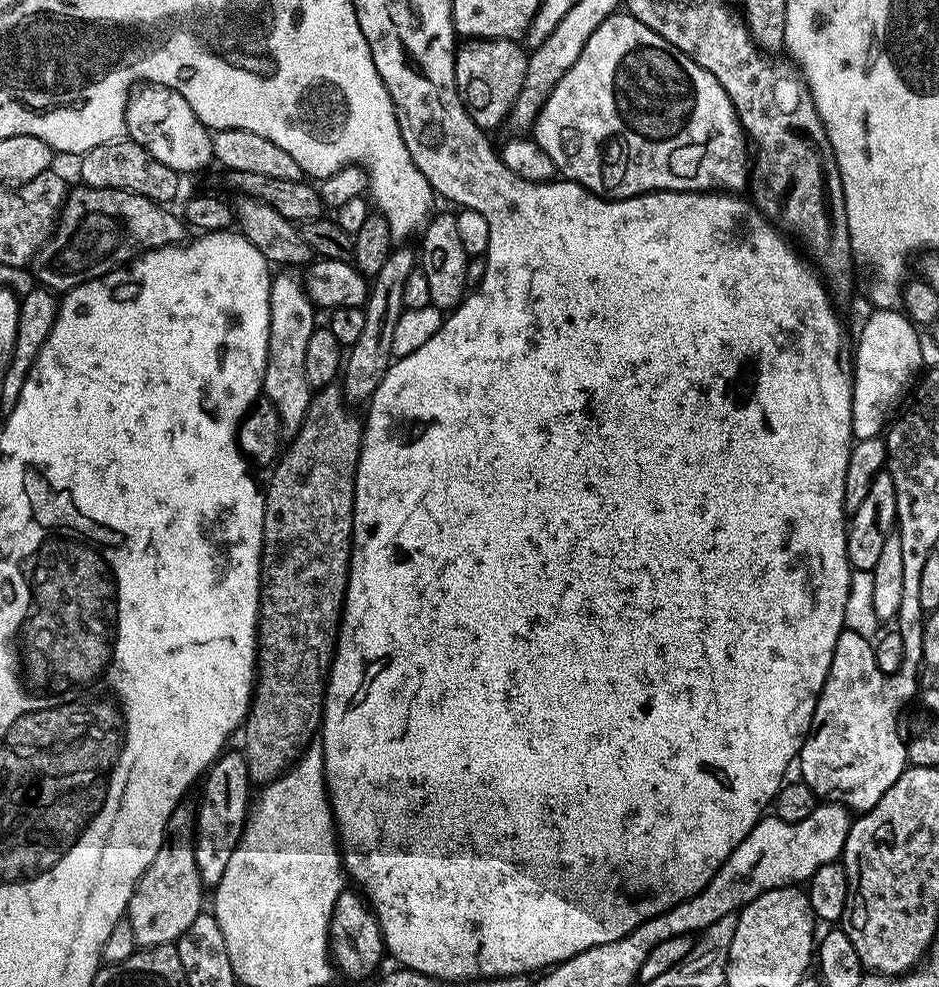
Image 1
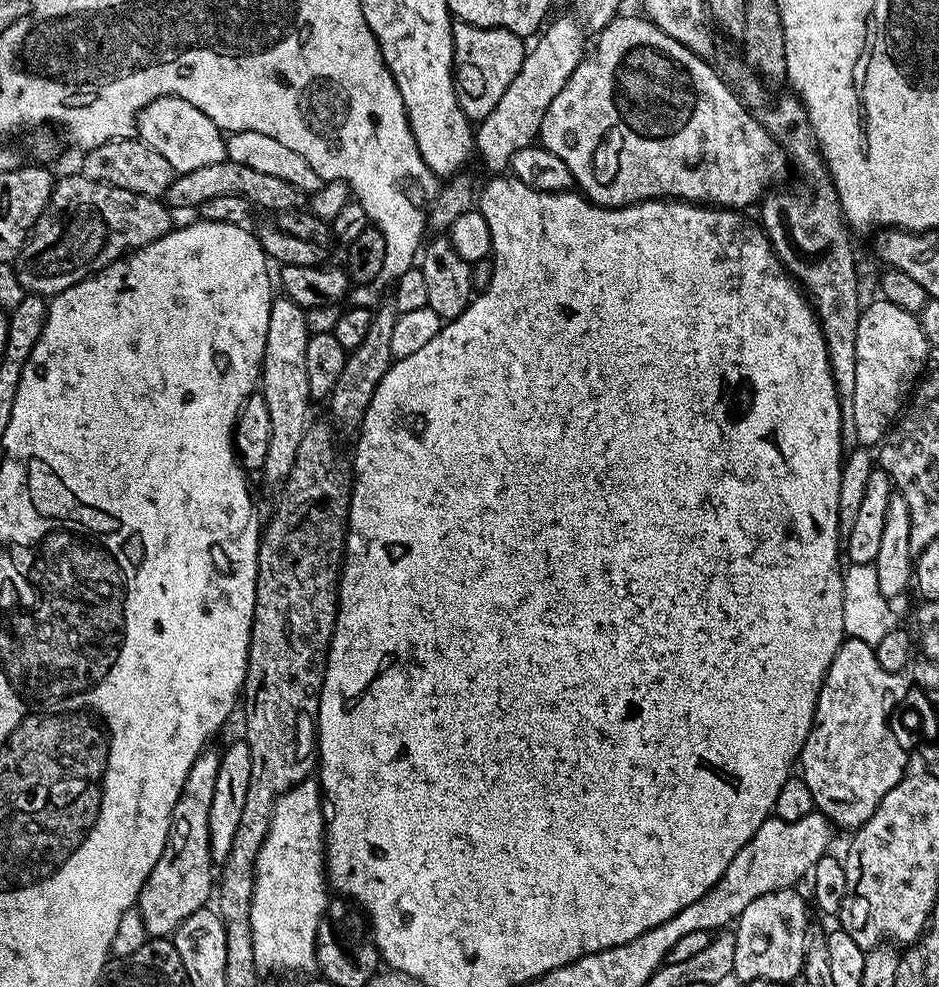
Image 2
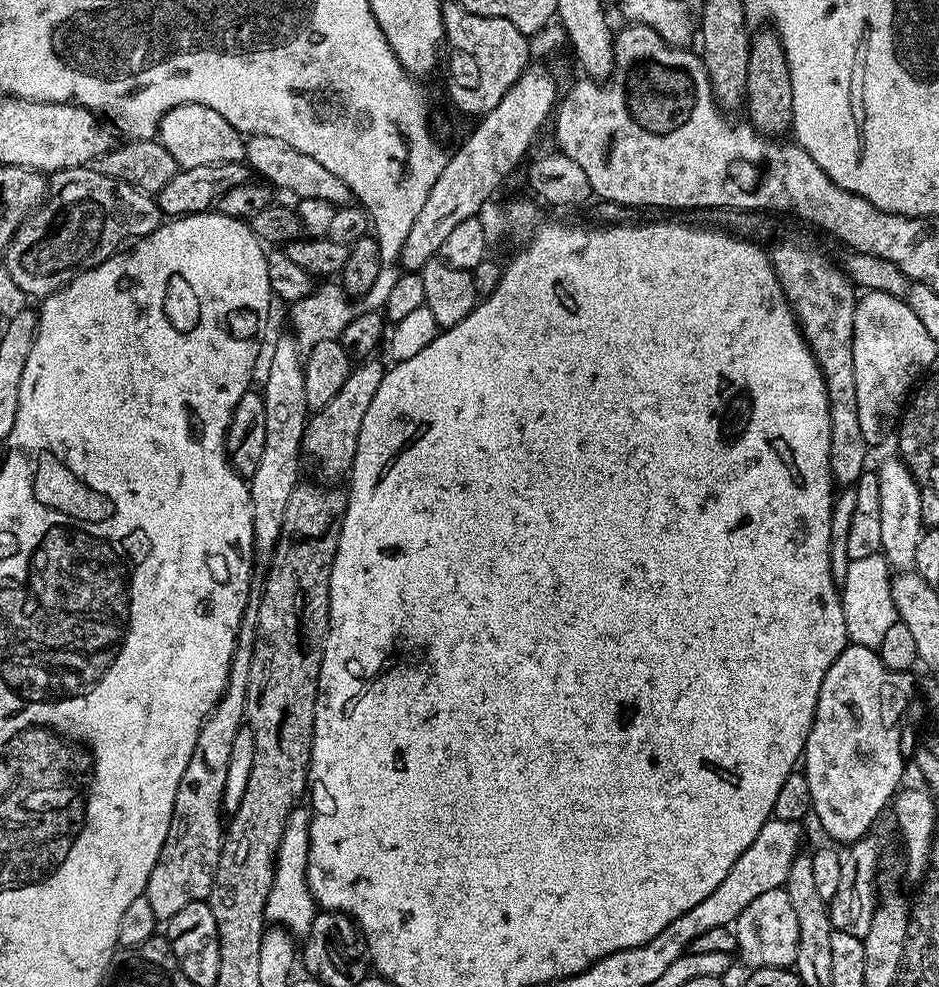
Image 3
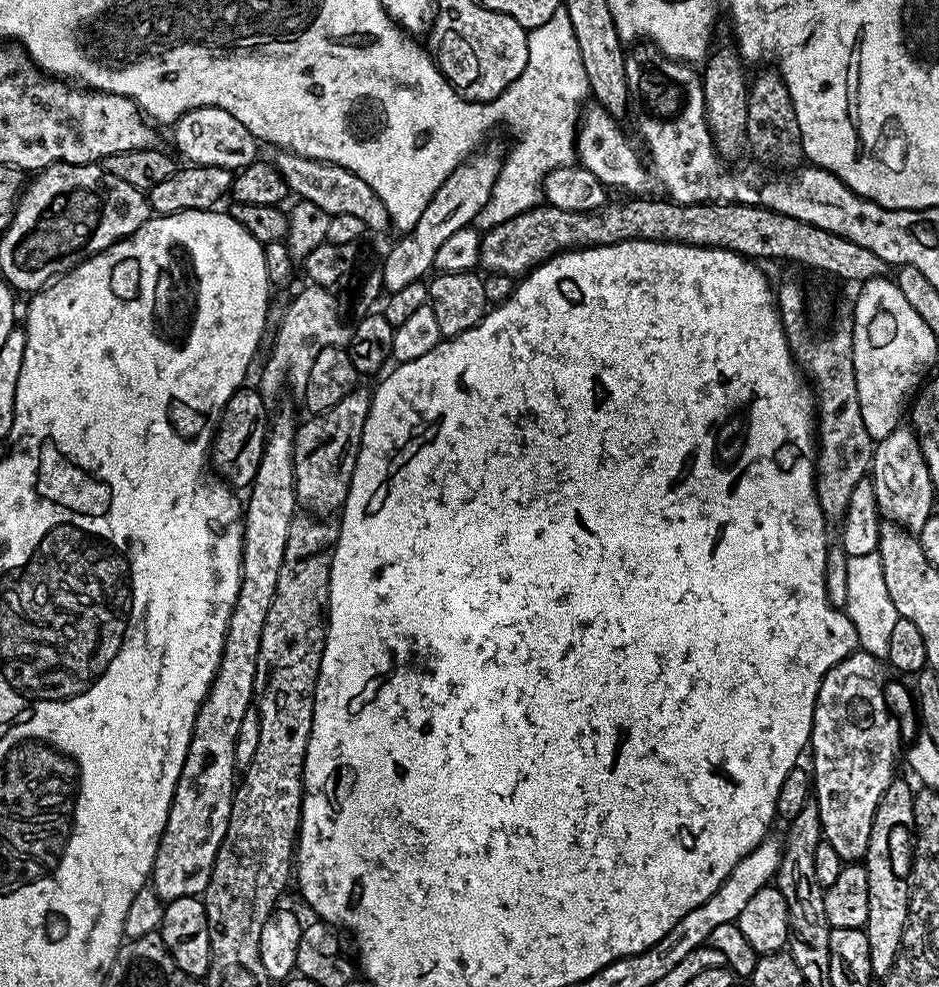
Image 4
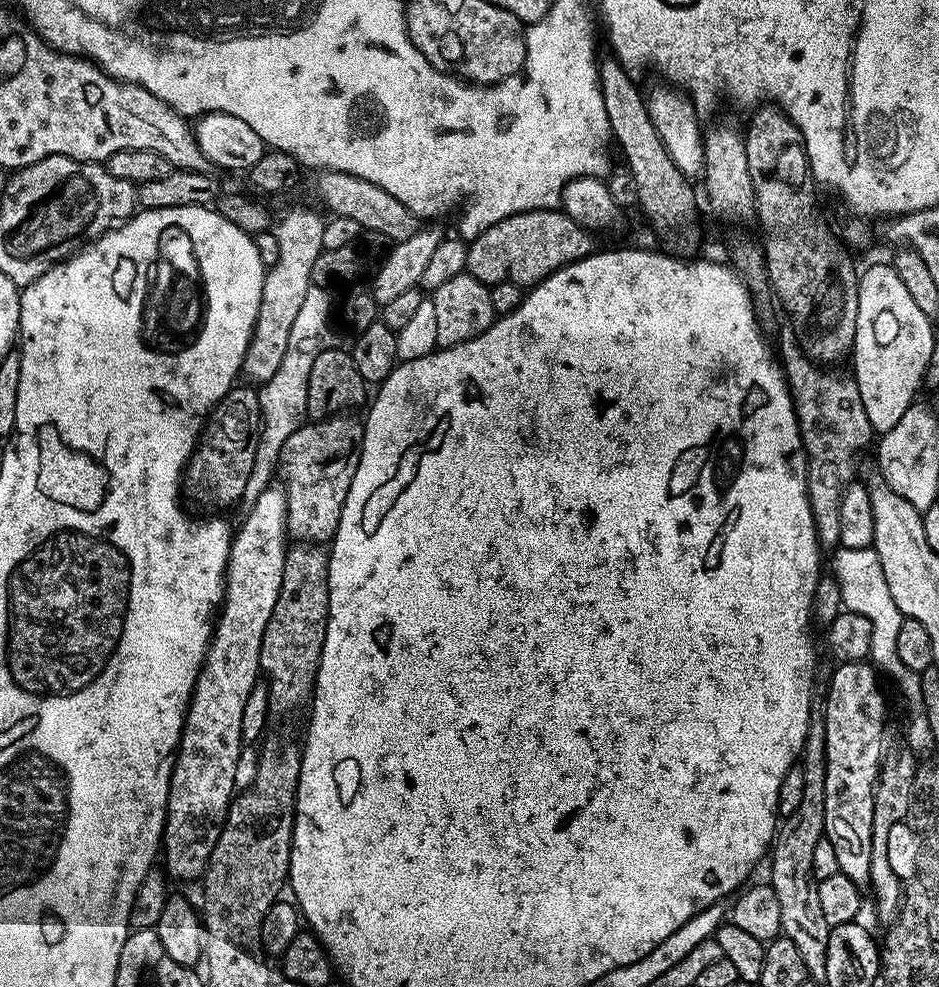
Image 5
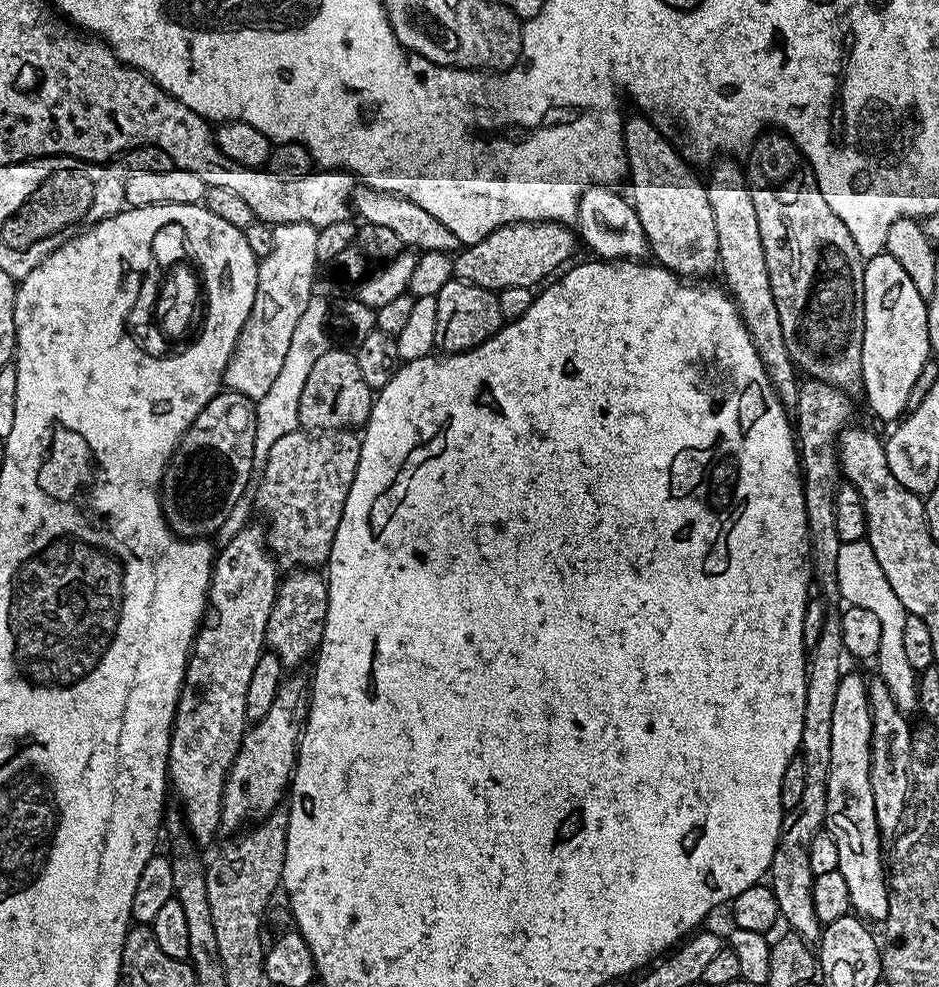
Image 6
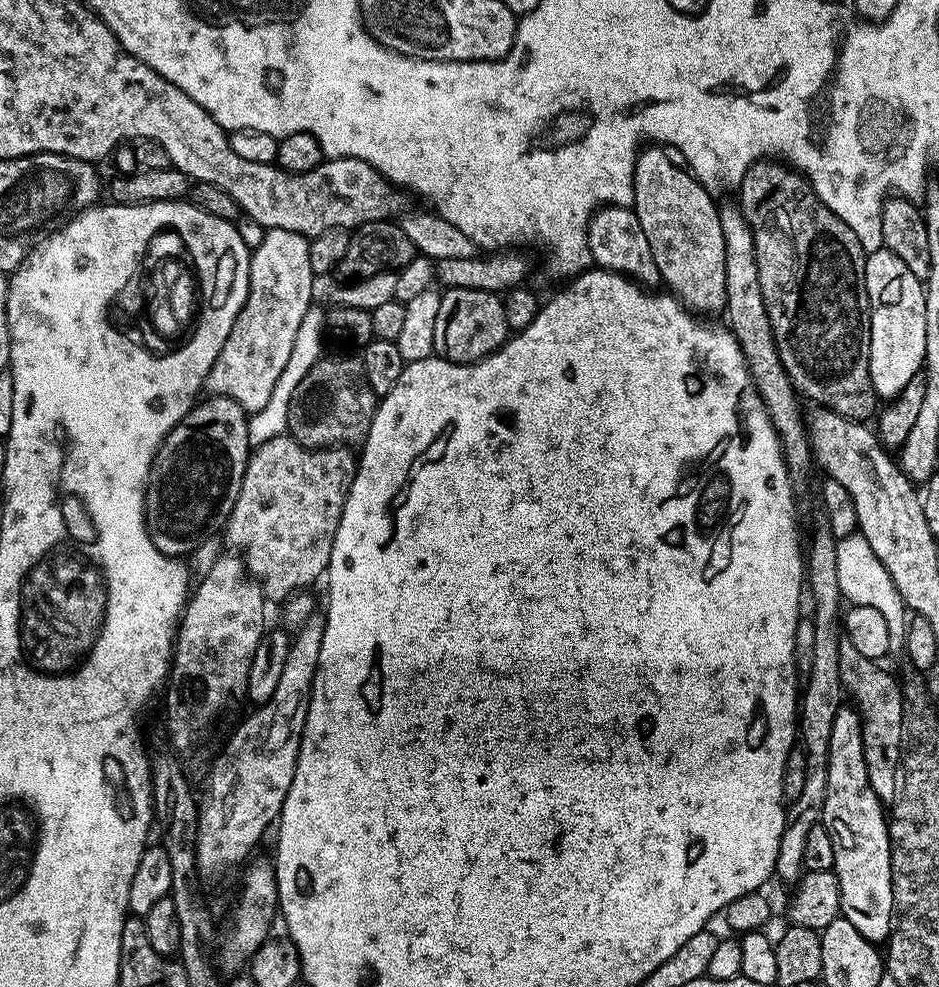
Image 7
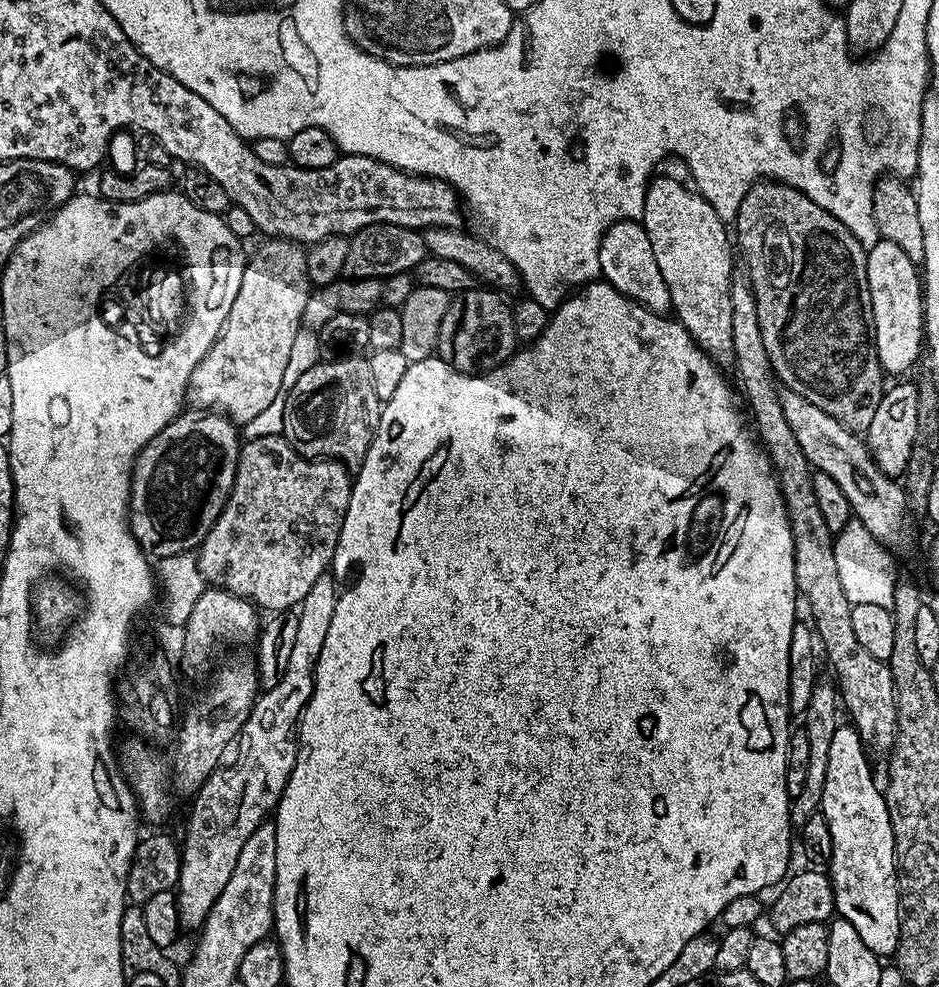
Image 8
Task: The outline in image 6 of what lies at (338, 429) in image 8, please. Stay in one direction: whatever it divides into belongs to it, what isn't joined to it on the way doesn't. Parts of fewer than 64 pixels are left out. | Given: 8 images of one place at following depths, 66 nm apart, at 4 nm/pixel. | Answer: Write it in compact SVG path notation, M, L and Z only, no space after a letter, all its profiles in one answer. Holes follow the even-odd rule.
M343 347L340 348L332 348L324 353L321 351L316 361L306 369L308 373L306 387L302 390L302 398L298 398L298 418L301 429L356 430L359 429L359 424L360 427L367 425L368 419L372 417L374 389L366 386L362 374L358 371L355 355Z

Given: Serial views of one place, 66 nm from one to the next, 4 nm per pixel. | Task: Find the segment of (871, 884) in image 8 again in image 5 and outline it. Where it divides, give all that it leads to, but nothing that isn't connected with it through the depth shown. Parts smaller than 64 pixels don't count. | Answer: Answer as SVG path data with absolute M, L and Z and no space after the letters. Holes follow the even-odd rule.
M867 659L846 660L837 663L832 672L832 685L828 688L828 697L824 700L824 733L826 742L826 818L824 834L834 846L834 855L838 858L840 872L850 878L857 886L868 884L870 878L870 846L872 845L872 819L874 818L874 790L876 776L880 773L884 744L884 696L880 693L880 684L876 681L878 672Z

